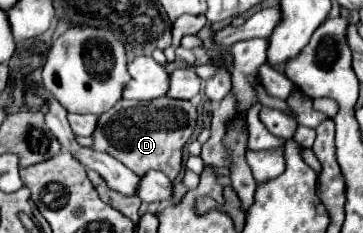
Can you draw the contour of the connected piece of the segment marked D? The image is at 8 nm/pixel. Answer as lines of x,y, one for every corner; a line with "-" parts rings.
158,97
156,101
118,101
110,111
100,115
98,127
94,131
94,149
110,153
118,161
122,161
128,169
132,169
136,175
144,175
150,169
162,171
170,181
176,179
180,165
182,165
182,149
190,141
194,129
198,123
198,111
190,101
170,99
170,97

